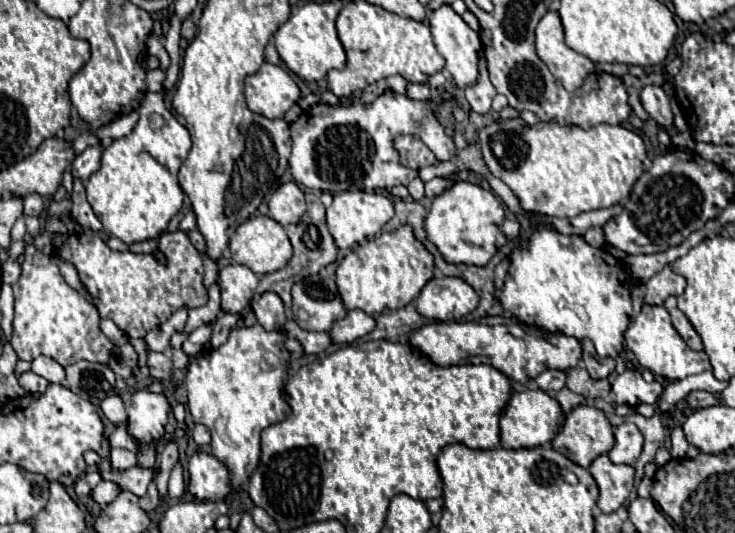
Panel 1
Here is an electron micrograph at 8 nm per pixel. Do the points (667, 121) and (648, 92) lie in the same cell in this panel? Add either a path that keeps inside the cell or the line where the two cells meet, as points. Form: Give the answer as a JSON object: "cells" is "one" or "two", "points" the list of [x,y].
{"cells":"one","points":[[659,117]]}

